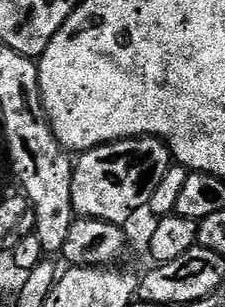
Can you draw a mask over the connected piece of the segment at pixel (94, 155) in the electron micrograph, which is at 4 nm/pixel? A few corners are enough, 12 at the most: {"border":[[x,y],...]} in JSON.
{"border":[[152,135],[74,160],[76,216],[126,224],[173,166]]}

